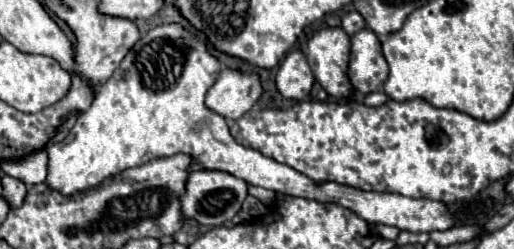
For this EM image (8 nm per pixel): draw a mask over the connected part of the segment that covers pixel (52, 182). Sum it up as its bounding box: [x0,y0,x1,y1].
[44,24,458,232]

